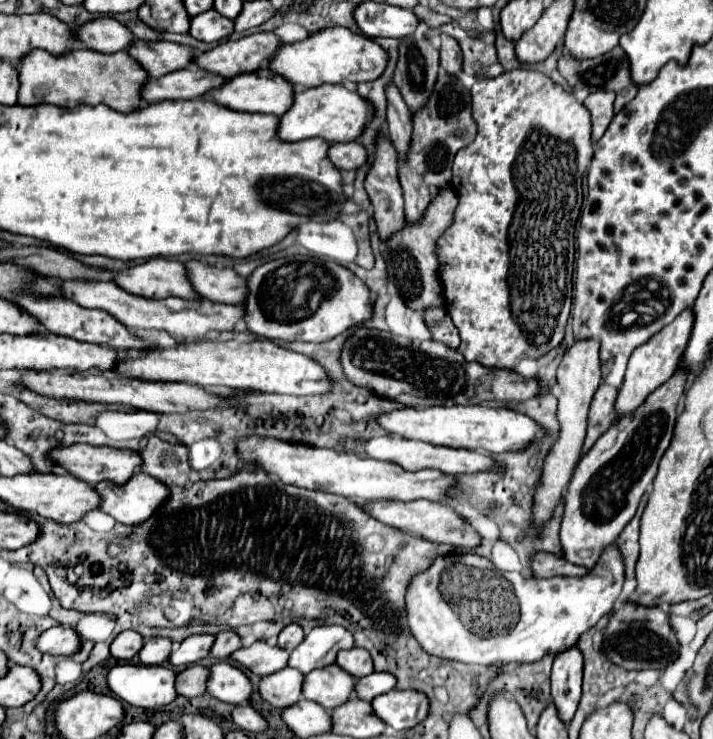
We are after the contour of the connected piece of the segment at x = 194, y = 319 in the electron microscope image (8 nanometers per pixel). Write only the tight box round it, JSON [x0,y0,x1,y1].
[56,279,244,339]

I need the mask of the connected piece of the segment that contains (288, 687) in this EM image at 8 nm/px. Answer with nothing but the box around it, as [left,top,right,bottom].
[258,667,304,709]

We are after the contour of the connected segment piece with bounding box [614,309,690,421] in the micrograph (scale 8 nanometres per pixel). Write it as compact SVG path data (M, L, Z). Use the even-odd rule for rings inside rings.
M690 309L686 313L680 313L670 325L666 325L666 329L662 329L662 333L656 333L646 345L638 347L630 355L624 383L618 389L618 397L614 403L614 409L618 413L614 421L618 421L624 415L634 413L654 389L658 389L662 383L666 383L676 373L678 357L682 357L682 349L686 349L686 333L690 333Z

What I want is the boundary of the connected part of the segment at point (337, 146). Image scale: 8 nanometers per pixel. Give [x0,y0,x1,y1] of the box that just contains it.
[328,141,366,169]

